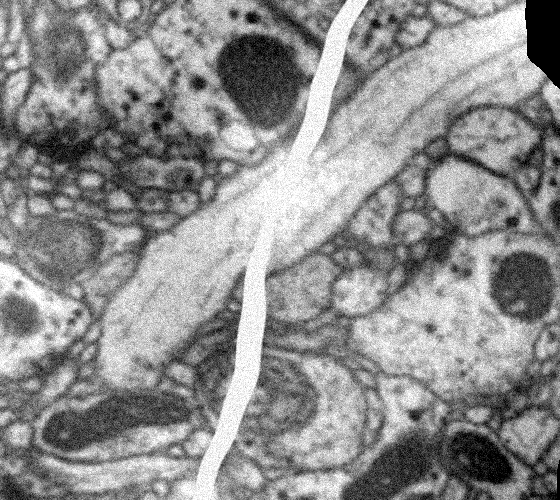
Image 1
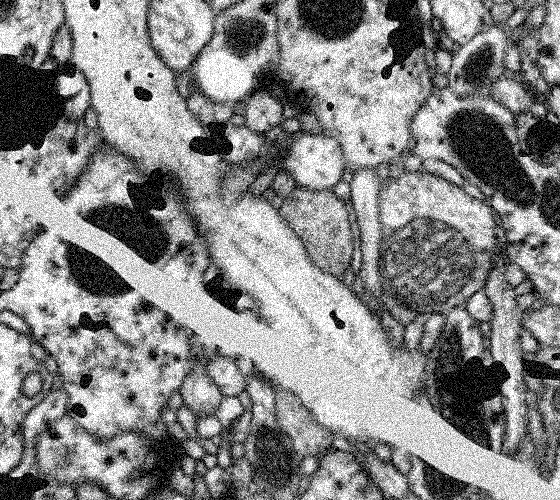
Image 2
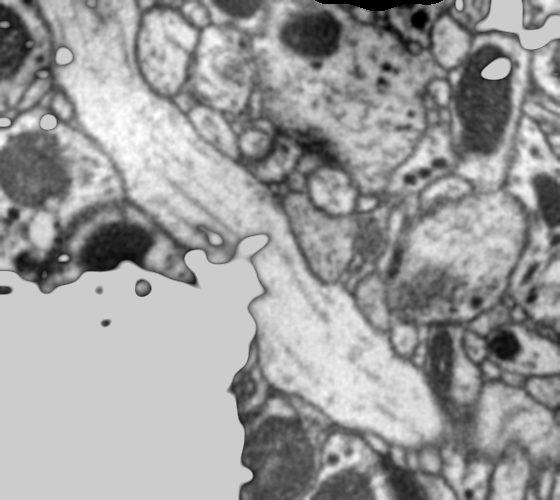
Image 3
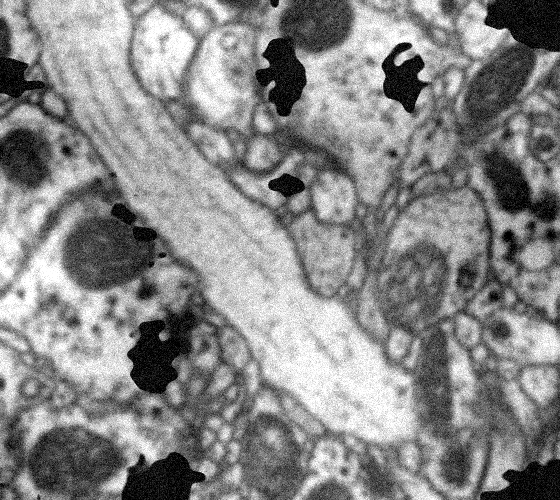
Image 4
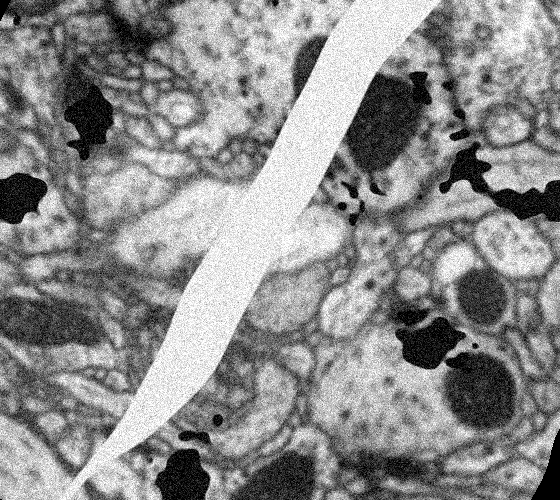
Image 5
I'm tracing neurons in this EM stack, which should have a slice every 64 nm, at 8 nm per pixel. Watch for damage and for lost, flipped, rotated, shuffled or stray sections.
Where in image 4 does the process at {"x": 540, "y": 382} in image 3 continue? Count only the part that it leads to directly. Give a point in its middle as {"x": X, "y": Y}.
{"x": 543, "y": 384}

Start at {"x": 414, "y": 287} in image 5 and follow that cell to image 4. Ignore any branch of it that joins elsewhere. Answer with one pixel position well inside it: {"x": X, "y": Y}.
{"x": 264, "y": 156}

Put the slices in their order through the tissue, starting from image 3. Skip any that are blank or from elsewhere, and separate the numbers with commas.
3, 4, 1, 2, 5

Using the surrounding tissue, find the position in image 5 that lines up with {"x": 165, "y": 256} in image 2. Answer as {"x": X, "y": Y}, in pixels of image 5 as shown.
{"x": 350, "y": 158}

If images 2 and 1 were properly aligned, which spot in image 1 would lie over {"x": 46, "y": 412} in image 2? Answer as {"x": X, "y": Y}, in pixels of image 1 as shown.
{"x": 108, "y": 27}

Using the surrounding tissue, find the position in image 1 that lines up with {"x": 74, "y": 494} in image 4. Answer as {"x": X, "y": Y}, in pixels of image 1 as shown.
{"x": 30, "y": 56}

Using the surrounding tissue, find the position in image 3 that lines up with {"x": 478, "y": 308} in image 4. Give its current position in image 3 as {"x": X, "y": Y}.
{"x": 482, "y": 324}

